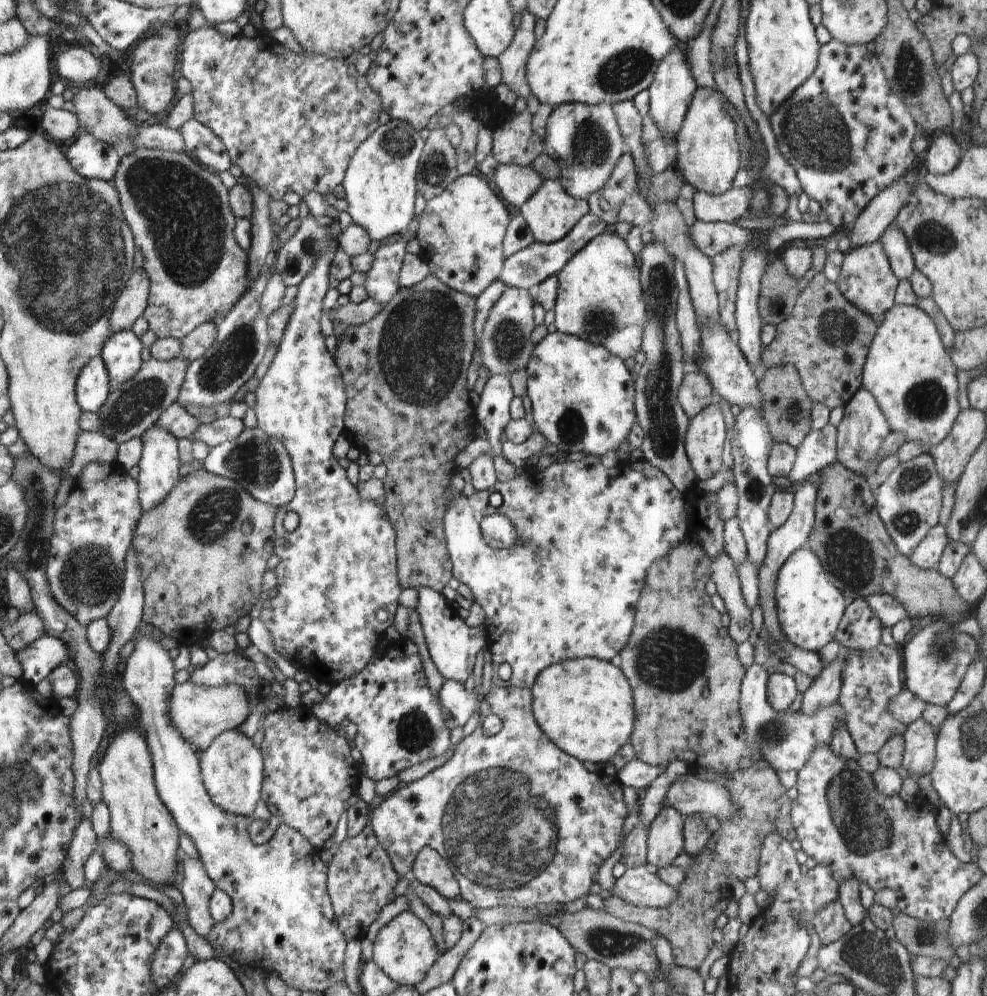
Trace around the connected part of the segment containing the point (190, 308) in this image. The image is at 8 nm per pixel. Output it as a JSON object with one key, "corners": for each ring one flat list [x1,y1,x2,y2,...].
{"corners":[[138,147,129,155,124,155,119,162,115,177,112,180,118,188,123,203,123,211,127,221,135,233,136,246,140,247,142,266,149,278,150,296,148,306,143,312,143,317,148,321,149,329,156,334,157,338,177,338,181,341,187,334,190,334,198,325,205,322,215,322,224,318,230,309,242,298,242,295,249,289,251,277,249,269,249,254,235,239,234,227,237,218,232,212,229,203,229,190,220,181,216,172,213,172,202,163,195,161,192,157,176,151,163,151,162,149,147,149]]}

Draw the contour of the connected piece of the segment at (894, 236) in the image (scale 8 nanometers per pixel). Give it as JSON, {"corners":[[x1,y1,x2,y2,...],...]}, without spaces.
{"corners":[[892,222,886,228,884,234,880,236,879,241,883,246,886,258,889,258,888,262,896,278,898,280,908,278,916,268,905,234]]}

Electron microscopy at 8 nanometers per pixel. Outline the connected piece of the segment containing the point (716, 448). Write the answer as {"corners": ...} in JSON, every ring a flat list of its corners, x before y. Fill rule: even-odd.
{"corners":[[714,400,697,412,688,425,685,453,699,481,724,469,722,451,727,430,720,405]]}

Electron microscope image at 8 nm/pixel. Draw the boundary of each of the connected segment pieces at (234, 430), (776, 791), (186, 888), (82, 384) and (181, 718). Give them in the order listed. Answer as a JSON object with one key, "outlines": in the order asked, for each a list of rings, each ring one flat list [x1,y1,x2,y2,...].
{"outlines":[[[229,415,217,418,211,423,202,422,191,440,200,440,208,446,215,447,220,443,238,438,244,429,242,419,235,419]],[[760,759,748,768,737,770,734,773,724,773,723,775,713,773,710,769,696,769,693,772,699,779,720,783,729,792,731,803,739,813,735,817,720,821,720,828,711,834,705,849,692,857,694,858,694,864,686,868,684,882,676,888,677,895,668,906,664,908,639,907,614,895,605,899,604,907,598,910,631,923,638,923,652,929,656,934,662,935,672,945,674,964,694,970,698,970,704,958,707,957,711,946,716,944,712,940,712,931,715,928,714,920,724,913,729,900,733,897,731,889,728,887,729,877,736,876,738,880,744,882,748,876,757,876,759,852,763,840,770,833,779,833,789,843,794,842,794,839,797,838,795,828,790,820,792,800,786,795,787,789,780,783,777,772,766,762,766,759]],[[182,854,180,860,183,862,183,879,179,891,187,908,187,922,195,931,205,933,214,924,209,911,209,900,216,885,206,874,200,859]],[[102,356,91,358,78,378,80,406,85,411,97,413,106,402,110,391,109,374]],[[186,681,174,685,170,705,171,721,179,733,196,752,200,750,202,753,221,732,238,729,253,710,261,709,261,699,250,698,249,694,238,685,209,687]]]}

